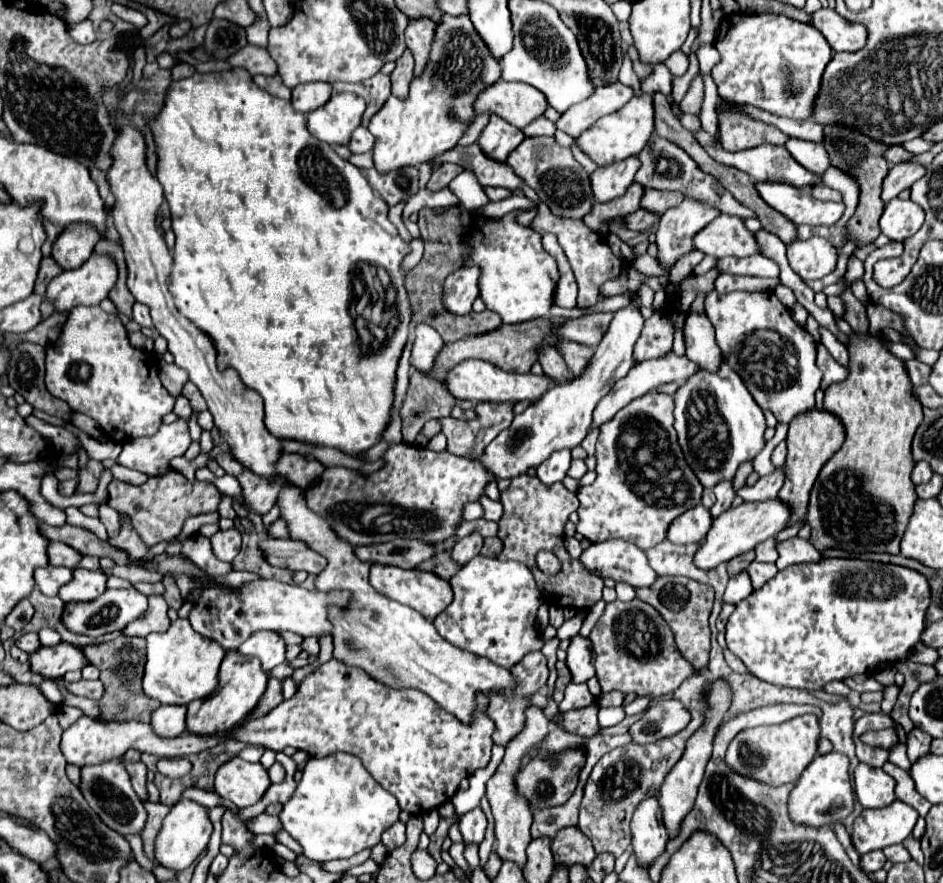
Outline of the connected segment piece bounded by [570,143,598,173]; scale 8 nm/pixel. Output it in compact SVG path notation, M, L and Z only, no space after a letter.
M572 143L572 145L570 145L570 149L572 149L572 153L574 153L574 159L576 159L576 161L578 161L578 163L588 171L588 173L592 173L592 171L598 167L598 165L596 165L596 163L594 163L594 161L584 153L584 151L580 151L580 149L578 149L578 145L576 145L576 143Z

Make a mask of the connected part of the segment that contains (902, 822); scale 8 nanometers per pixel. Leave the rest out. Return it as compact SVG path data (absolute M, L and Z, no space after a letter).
M898 799L884 809L864 809L854 821L852 843L860 855L902 843L910 837L916 819L918 811Z

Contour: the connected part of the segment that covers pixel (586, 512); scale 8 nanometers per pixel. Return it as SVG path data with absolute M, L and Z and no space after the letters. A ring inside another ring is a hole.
M652 391L652 393L646 393L644 397L638 397L632 403L628 403L624 409L620 409L614 415L614 419L610 419L608 423L604 423L600 427L600 437L596 443L596 459L598 459L596 475L598 477L592 485L582 487L578 491L578 499L580 499L578 533L582 533L590 543L598 543L598 541L606 541L606 539L626 539L646 551L666 539L666 531L678 515L682 515L684 511L688 511L700 503L704 487L698 481L698 477L692 473L692 469L686 465L686 459L678 449L672 411L674 411L674 399L670 395ZM632 419L650 419L650 421L658 423L660 429L666 431L666 435L670 439L670 447L674 449L674 461L676 461L678 471L674 473L674 461L664 471L658 465L656 471L658 471L658 475L670 473L670 479L654 477L654 479L628 481L628 473L622 469L622 463L620 463L618 441Z

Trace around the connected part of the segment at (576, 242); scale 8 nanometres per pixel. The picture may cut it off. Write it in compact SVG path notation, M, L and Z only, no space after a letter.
M538 203L538 215L532 219L530 227L534 231L540 231L540 233L554 233L558 237L558 243L560 247L564 249L570 265L572 265L572 271L574 271L574 277L578 281L578 307L584 309L584 307L592 307L596 301L598 301L598 287L608 281L608 279L616 279L622 269L624 269L624 261L620 261L618 257L612 255L610 247L606 245L606 241L594 233L592 229L588 229L582 219L562 219L562 217L554 217L552 211L546 207L546 203Z

